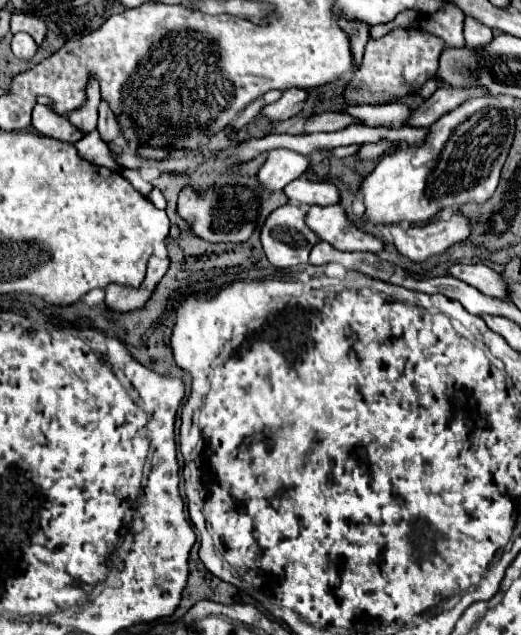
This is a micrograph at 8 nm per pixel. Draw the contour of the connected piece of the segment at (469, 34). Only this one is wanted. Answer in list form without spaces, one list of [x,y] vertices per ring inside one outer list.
[[[466,17],[466,21],[464,21],[464,39],[466,39],[468,47],[474,47],[474,49],[484,47],[492,41],[492,37],[494,35],[492,35],[490,27],[484,27],[484,25],[476,23],[476,19]]]

